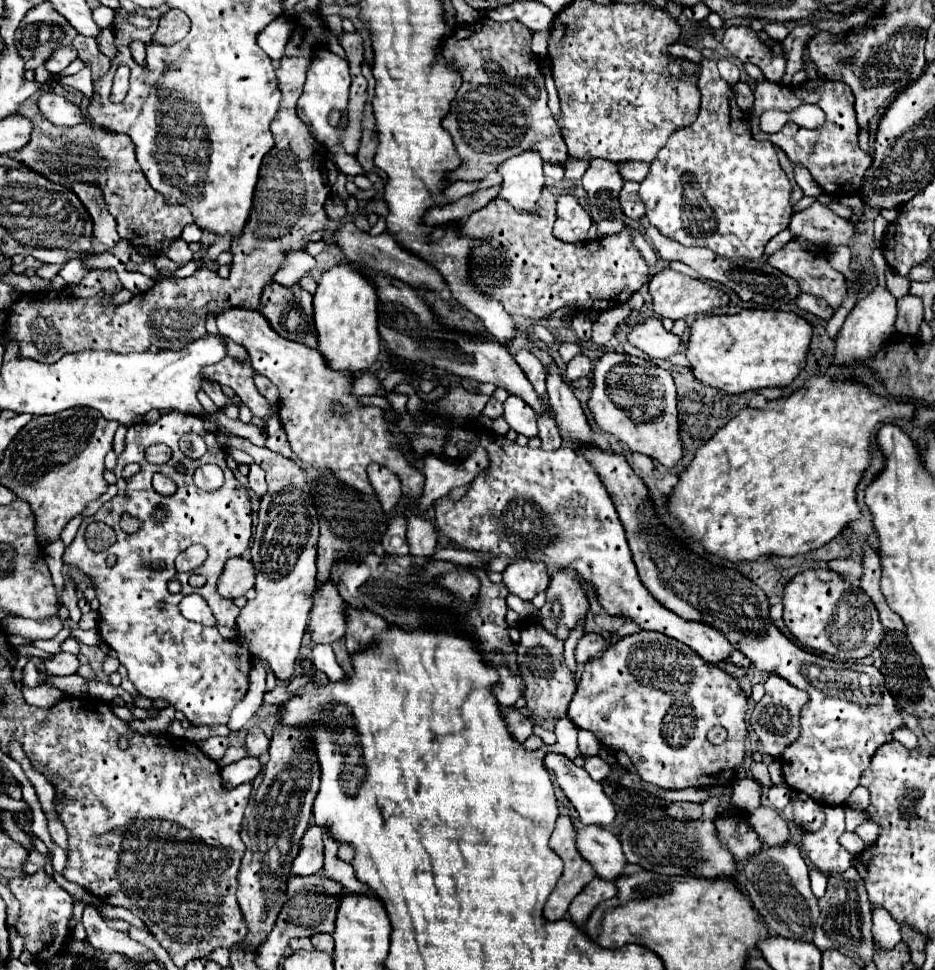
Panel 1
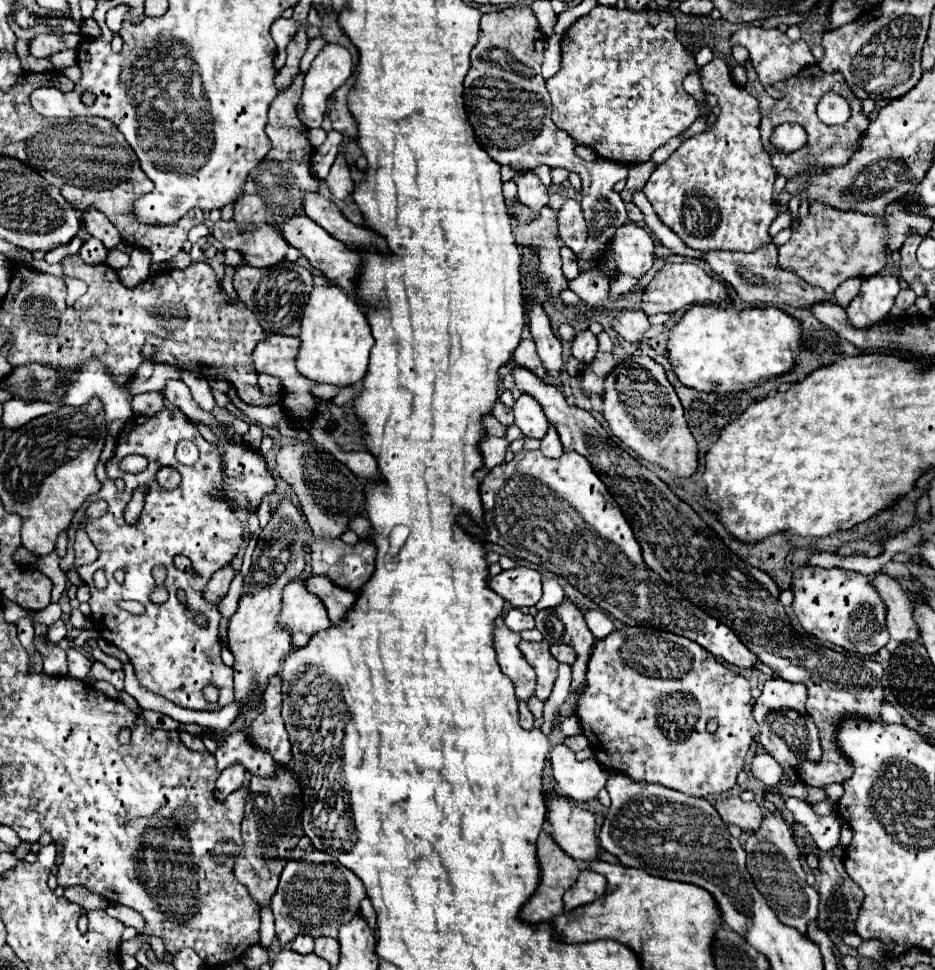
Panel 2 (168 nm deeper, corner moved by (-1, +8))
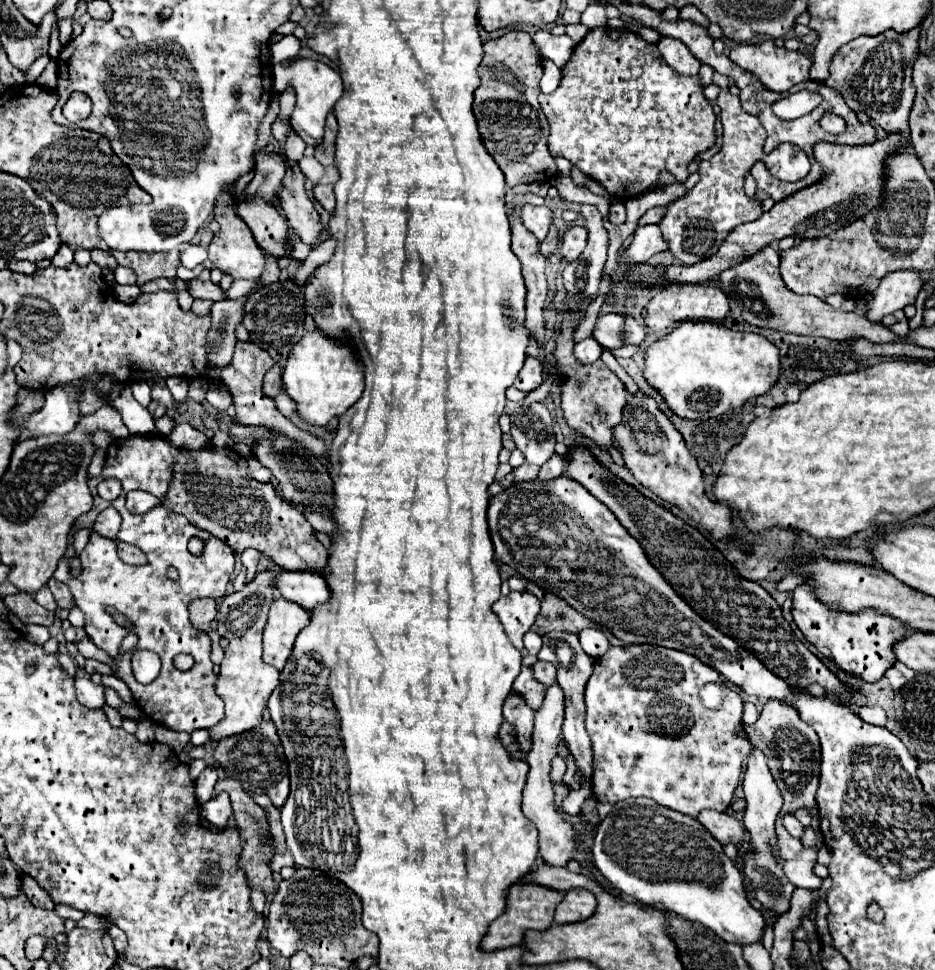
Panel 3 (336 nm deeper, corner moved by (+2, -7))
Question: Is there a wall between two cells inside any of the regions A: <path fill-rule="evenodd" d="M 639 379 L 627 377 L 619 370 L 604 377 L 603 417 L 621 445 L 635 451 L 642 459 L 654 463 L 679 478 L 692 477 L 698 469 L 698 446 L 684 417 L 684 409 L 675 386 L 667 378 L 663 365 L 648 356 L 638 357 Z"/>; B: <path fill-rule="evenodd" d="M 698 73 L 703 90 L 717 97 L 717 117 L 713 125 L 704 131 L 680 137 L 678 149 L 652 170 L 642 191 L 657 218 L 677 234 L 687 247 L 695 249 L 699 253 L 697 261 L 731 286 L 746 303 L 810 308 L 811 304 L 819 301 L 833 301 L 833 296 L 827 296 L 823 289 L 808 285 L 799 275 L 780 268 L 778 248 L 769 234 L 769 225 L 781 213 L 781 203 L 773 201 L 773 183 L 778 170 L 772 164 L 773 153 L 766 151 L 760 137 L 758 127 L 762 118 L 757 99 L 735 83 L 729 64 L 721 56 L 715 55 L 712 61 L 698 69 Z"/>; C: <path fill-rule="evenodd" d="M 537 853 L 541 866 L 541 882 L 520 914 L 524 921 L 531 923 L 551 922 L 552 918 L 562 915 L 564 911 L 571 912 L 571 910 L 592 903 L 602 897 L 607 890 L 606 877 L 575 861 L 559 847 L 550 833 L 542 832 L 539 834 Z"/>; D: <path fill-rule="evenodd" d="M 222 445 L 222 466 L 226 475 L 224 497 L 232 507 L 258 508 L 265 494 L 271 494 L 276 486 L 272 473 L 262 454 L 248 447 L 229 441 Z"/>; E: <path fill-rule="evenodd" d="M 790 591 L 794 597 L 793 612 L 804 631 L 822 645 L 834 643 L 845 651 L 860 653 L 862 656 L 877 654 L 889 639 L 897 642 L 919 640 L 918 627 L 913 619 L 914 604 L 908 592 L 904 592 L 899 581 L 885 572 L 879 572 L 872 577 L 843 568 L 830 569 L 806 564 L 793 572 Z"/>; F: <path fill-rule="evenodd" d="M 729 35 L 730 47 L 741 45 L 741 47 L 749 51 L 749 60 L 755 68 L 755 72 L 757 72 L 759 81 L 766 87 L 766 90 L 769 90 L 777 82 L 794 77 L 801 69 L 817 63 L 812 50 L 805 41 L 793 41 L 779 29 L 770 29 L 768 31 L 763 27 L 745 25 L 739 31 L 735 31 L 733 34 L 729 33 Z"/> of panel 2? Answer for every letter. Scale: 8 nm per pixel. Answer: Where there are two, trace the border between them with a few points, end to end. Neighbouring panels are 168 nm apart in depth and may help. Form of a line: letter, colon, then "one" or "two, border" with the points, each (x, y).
A: one
B: two, border (771, 242), (750, 252), (712, 249), (702, 250), (699, 253)
C: two, border (583, 866), (575, 882), (563, 894), (562, 900), (565, 910)
D: one
E: two, border (871, 577), (869, 583), (885, 607), (885, 625), (890, 638)
F: one

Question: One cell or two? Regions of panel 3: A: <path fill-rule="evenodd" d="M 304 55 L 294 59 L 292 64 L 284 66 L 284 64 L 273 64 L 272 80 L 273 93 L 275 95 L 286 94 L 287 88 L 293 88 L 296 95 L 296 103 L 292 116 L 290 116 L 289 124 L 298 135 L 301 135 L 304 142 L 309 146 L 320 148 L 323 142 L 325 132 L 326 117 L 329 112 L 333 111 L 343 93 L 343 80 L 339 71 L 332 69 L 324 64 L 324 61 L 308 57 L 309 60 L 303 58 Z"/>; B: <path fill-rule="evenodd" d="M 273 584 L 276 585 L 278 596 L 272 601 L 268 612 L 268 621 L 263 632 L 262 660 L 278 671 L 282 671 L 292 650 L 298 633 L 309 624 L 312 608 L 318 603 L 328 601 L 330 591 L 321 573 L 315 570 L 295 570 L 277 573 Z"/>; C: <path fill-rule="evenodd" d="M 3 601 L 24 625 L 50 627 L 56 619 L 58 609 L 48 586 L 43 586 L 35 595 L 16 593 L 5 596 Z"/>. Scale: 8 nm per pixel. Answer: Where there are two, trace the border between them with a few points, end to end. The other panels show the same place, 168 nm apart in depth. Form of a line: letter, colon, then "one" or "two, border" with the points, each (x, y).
A: one
B: two, border (278, 596), (280, 595), (285, 599), (295, 601), (309, 613)
C: two, border (33, 595), (41, 605), (55, 612)

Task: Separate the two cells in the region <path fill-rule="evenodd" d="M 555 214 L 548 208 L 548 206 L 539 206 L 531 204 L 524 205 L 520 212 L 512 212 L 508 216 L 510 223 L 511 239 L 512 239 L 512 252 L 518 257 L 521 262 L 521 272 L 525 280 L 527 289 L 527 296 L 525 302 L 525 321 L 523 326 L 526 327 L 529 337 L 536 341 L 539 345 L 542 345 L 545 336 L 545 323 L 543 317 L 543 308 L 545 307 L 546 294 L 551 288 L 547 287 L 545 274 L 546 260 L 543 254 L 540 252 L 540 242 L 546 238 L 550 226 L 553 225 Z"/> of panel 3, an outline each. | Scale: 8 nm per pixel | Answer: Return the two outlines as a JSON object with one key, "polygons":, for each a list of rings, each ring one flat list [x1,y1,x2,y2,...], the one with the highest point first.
{"polygons":[[[524,205,519,214,524,226,536,236,538,242,542,242,546,238,546,234,548,234,555,219,553,211,545,205]],[[512,212,508,216,510,223,511,239,512,239,512,252,518,257,521,262,521,272,525,280,525,285,527,289,527,296,525,302,525,321,523,326,526,327,529,337,536,341,539,345,542,345,545,336,545,323,543,317,543,308,545,307,546,294,551,288,547,287,545,274,546,260,543,254,540,252,540,242,538,242,536,236,524,226,520,214]]]}

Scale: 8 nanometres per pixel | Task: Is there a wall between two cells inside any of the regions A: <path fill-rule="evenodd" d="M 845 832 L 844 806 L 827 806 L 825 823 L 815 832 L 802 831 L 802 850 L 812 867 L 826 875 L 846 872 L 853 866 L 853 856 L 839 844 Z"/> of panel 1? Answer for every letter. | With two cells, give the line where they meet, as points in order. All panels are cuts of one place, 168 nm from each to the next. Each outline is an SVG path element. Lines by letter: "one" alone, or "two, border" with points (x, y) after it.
A: one

